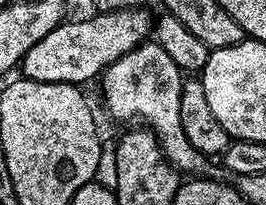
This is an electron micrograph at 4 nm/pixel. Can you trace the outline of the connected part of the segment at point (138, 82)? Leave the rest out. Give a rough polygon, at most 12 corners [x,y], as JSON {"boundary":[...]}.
{"boundary":[[140,43],[100,76],[105,107],[142,119],[178,172],[203,156],[183,137],[183,73]]}

